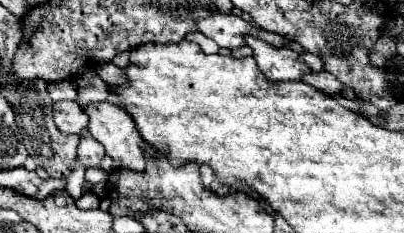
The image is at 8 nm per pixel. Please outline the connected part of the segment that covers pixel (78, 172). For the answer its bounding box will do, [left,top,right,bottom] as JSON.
[65,161,85,199]

